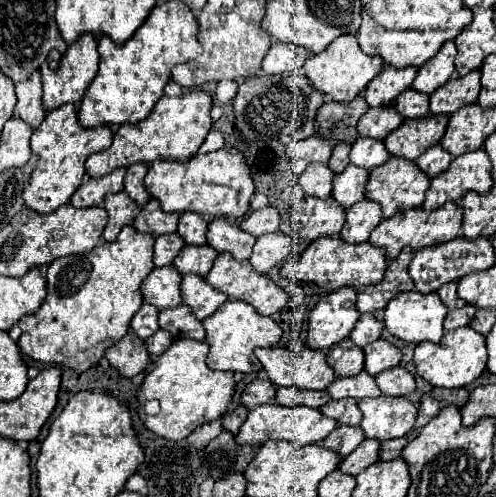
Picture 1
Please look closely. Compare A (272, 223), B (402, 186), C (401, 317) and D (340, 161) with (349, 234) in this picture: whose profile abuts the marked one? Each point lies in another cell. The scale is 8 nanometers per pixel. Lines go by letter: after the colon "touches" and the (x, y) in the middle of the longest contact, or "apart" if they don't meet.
A: apart
B: touches (376, 204)
C: apart
D: apart

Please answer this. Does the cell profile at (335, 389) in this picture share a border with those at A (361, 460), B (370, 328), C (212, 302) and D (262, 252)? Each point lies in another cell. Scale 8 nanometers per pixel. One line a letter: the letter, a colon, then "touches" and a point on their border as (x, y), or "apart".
A: apart
B: apart
C: apart
D: apart

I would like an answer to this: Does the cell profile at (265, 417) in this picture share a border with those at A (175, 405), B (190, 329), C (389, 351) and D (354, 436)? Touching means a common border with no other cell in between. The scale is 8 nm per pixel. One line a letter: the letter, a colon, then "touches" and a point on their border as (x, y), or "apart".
A: apart
B: apart
C: apart
D: touches (328, 433)

